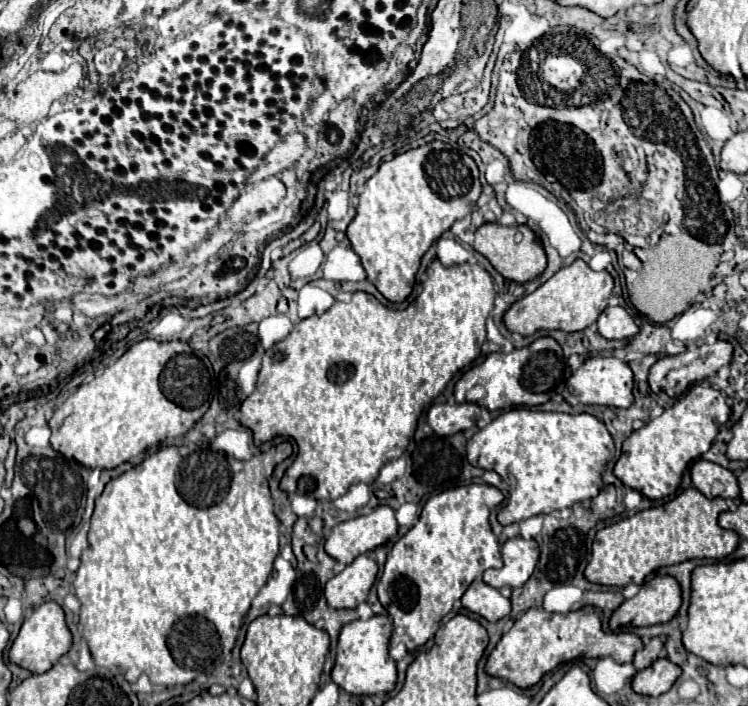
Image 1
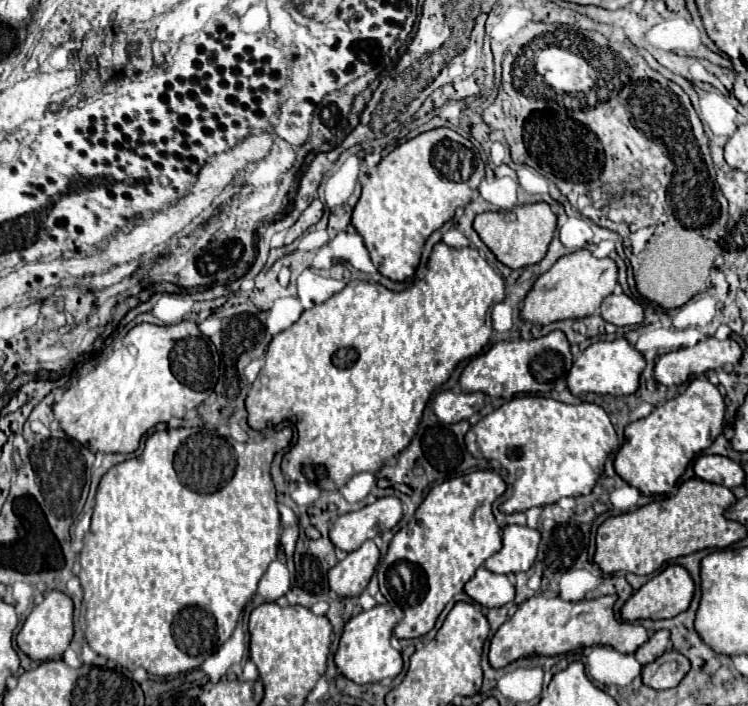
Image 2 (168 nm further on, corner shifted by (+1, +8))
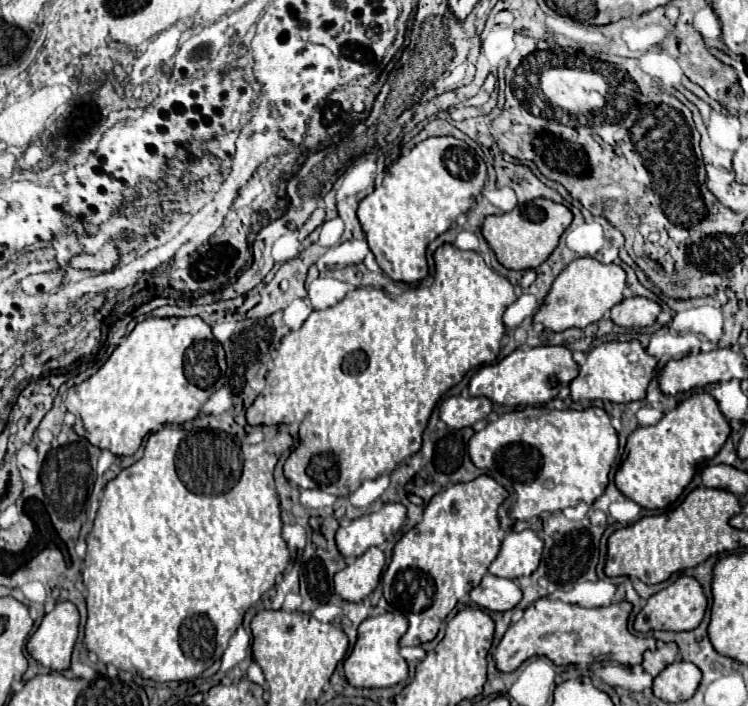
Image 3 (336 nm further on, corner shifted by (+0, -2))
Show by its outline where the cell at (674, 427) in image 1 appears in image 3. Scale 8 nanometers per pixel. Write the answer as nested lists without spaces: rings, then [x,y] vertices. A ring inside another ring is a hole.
[[[708,392],[692,394],[688,400],[666,412],[654,426],[636,428],[628,436],[626,460],[616,472],[618,490],[648,510],[666,510],[682,496],[696,468],[704,460],[712,460],[724,446],[730,426],[720,412],[716,400]]]

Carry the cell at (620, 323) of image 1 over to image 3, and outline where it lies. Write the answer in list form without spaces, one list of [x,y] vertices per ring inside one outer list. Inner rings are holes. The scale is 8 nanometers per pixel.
[[[634,296],[616,304],[610,312],[610,318],[614,324],[622,328],[644,328],[644,326],[652,326],[658,314],[660,314],[658,304]]]

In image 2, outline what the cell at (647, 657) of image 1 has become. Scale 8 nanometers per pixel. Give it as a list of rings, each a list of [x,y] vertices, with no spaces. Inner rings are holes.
[[[659,630],[645,644],[639,646],[639,650],[635,652],[635,658],[639,664],[645,666],[655,658],[659,658],[667,650],[667,646],[669,646],[669,630]]]

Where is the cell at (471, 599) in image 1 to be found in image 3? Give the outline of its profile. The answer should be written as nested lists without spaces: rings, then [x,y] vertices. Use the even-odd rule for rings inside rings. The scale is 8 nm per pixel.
[[[486,574],[482,582],[470,592],[470,598],[484,610],[504,612],[512,610],[520,602],[522,592],[514,580]]]

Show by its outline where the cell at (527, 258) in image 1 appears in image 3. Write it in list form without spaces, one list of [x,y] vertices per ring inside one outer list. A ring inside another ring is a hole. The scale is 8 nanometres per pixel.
[[[532,200],[528,204],[516,206],[512,212],[486,216],[482,224],[482,236],[486,238],[488,246],[494,250],[498,262],[510,270],[530,270],[538,268],[558,246],[562,232],[570,226],[572,214],[566,206],[556,204],[552,200]]]

